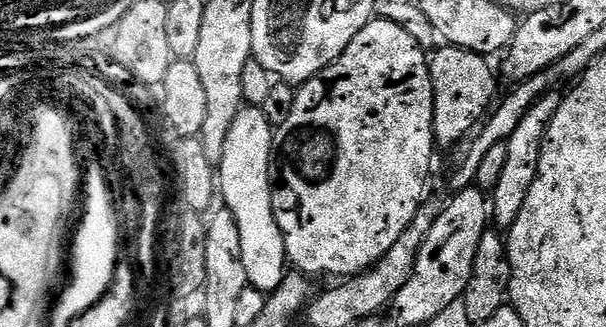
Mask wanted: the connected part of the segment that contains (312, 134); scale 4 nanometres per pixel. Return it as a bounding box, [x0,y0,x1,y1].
[271,18,435,277]

